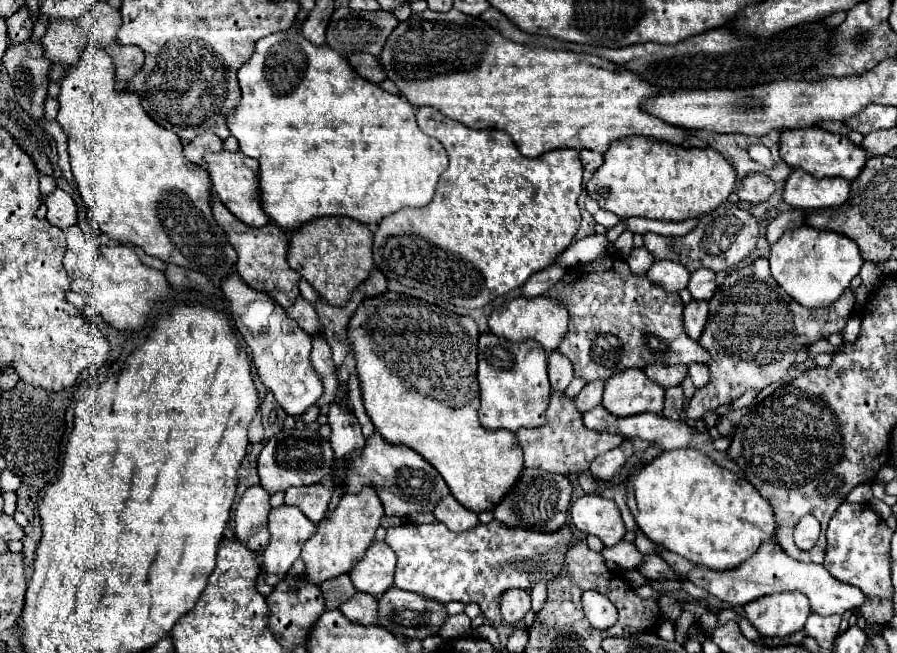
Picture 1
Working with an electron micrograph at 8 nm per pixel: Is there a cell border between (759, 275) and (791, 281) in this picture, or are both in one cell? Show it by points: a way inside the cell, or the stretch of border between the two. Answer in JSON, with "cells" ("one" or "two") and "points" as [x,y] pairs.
{"cells":"two","points":[[768,258],[771,276],[791,298],[794,298],[805,308],[813,309],[830,306],[839,299],[839,296],[847,288],[850,288]]}

